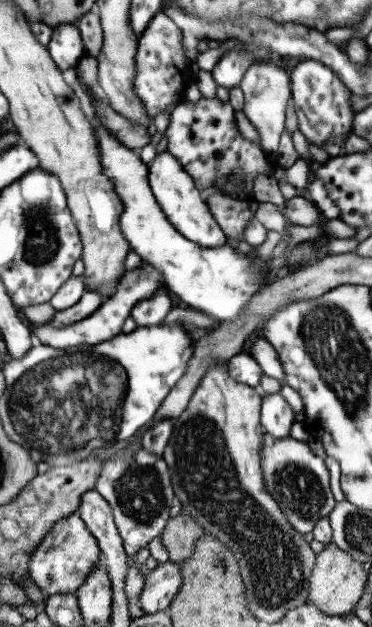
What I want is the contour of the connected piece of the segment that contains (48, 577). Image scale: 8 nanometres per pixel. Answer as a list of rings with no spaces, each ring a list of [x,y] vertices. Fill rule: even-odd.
[[[75,511],[59,519],[38,545],[35,545],[27,563],[27,575],[45,597],[62,593],[74,594],[86,576],[101,562],[96,538]]]

